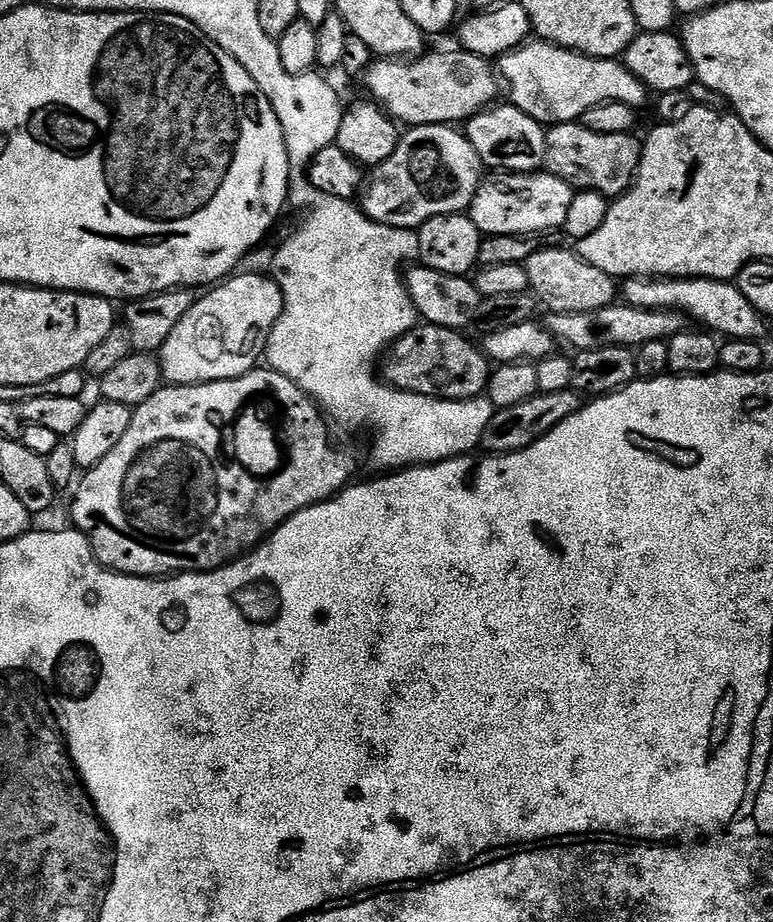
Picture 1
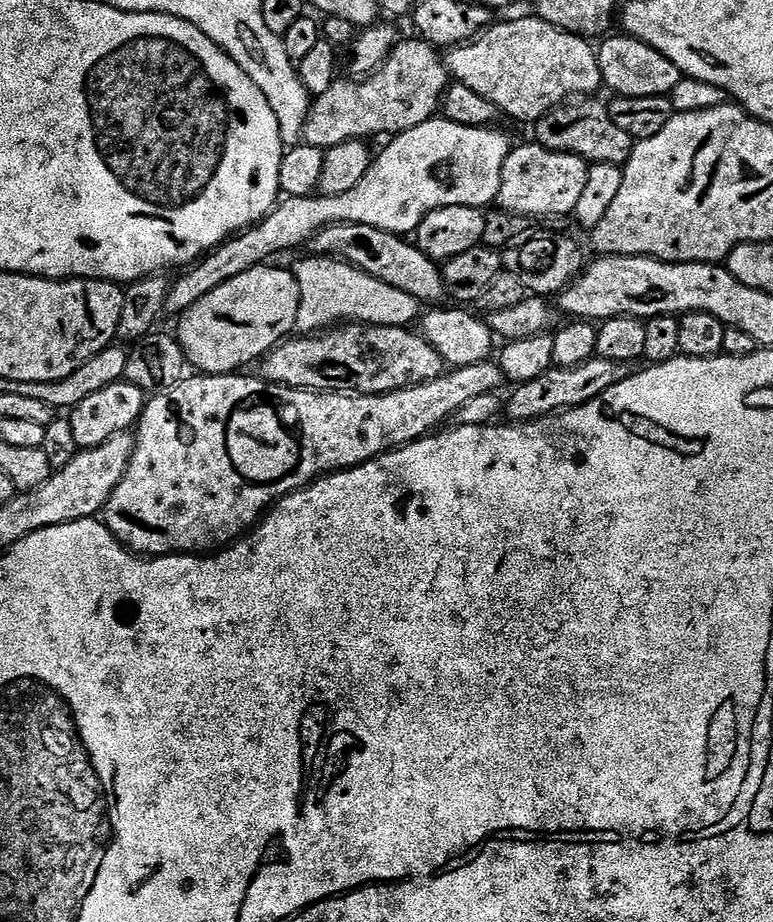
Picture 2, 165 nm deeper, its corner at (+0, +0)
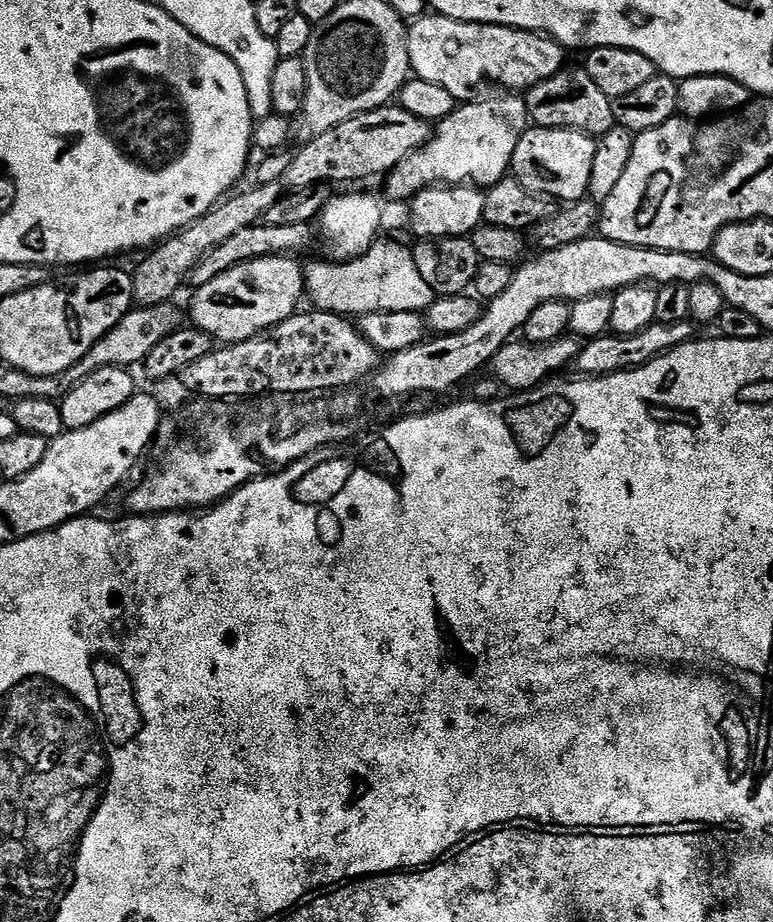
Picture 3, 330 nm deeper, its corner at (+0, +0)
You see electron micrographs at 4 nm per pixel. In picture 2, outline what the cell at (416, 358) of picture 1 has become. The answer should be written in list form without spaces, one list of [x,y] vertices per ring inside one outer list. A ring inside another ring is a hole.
[[[348,322],[311,334],[285,338],[259,361],[259,379],[314,392],[350,392],[373,396],[413,388],[444,375],[444,359],[417,331],[398,324]]]

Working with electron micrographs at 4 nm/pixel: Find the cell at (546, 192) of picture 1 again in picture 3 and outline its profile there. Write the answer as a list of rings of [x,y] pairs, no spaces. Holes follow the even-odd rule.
[[[532,126],[522,134],[518,146],[514,146],[510,172],[520,185],[538,196],[557,202],[575,202],[588,195],[595,149],[596,140],[585,132]]]

